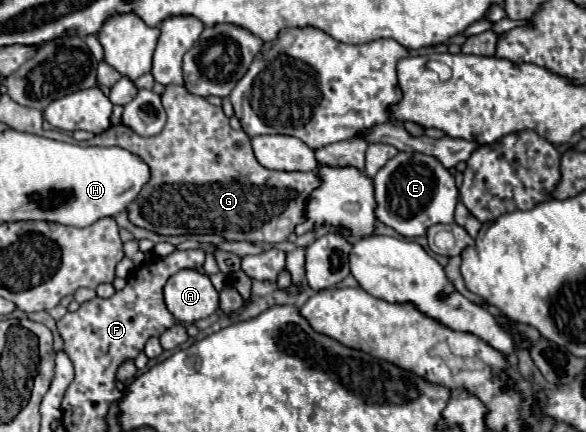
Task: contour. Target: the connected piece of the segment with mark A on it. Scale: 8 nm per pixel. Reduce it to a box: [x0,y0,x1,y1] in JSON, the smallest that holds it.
[163,269,219,323]

